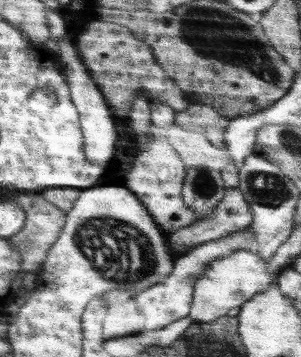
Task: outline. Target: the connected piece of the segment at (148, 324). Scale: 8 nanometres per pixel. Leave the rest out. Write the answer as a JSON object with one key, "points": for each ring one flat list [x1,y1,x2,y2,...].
{"points":[[239,235,222,241,216,242,213,240,202,243,174,261,174,268,172,268,172,272,170,272,170,275,166,277,164,282,135,293,133,298,137,303,139,311,144,315,145,329,156,330,170,325,186,323,193,300,194,282,204,272,206,264,216,260,216,258,228,256,228,254,232,254,236,250,246,249,249,240,249,238]]}

